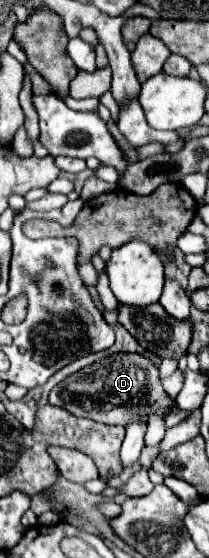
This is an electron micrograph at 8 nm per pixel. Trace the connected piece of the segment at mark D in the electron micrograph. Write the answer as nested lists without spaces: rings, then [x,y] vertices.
[[[116,353],[76,371],[58,383],[50,391],[50,405],[64,407],[76,417],[126,427],[130,423],[148,423],[152,413],[166,417],[168,411],[176,407],[176,401],[164,391],[154,361],[138,353]]]

